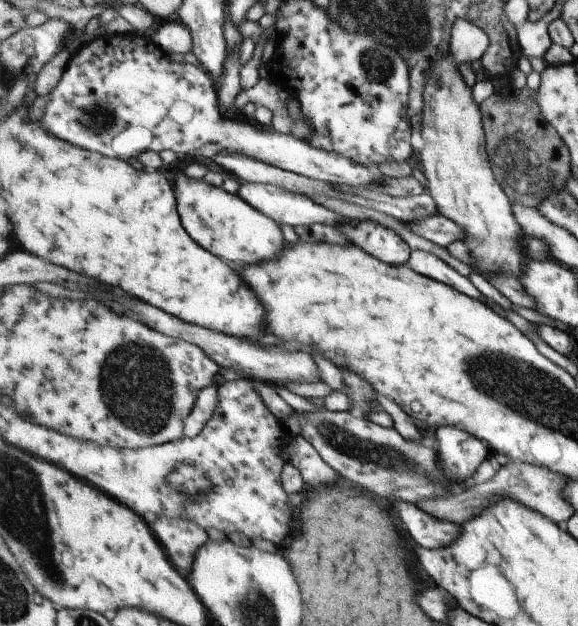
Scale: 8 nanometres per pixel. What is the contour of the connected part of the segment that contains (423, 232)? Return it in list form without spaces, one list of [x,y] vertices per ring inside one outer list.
[[[446,215],[432,216],[432,218],[418,218],[416,222],[406,224],[418,236],[448,248],[454,242],[466,242],[466,232]]]

